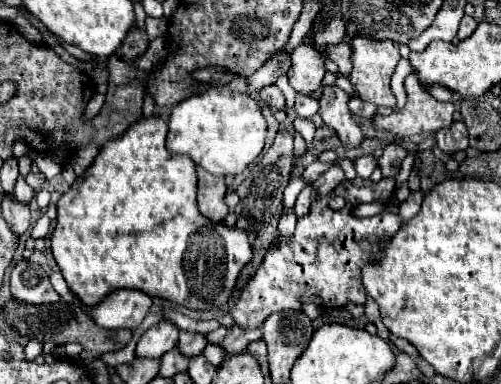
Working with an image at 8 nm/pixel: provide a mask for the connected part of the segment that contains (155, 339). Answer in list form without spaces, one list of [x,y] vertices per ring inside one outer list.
[[[161,320],[139,338],[135,354],[143,358],[161,358],[165,352],[177,346],[177,336],[179,328],[169,320]]]

